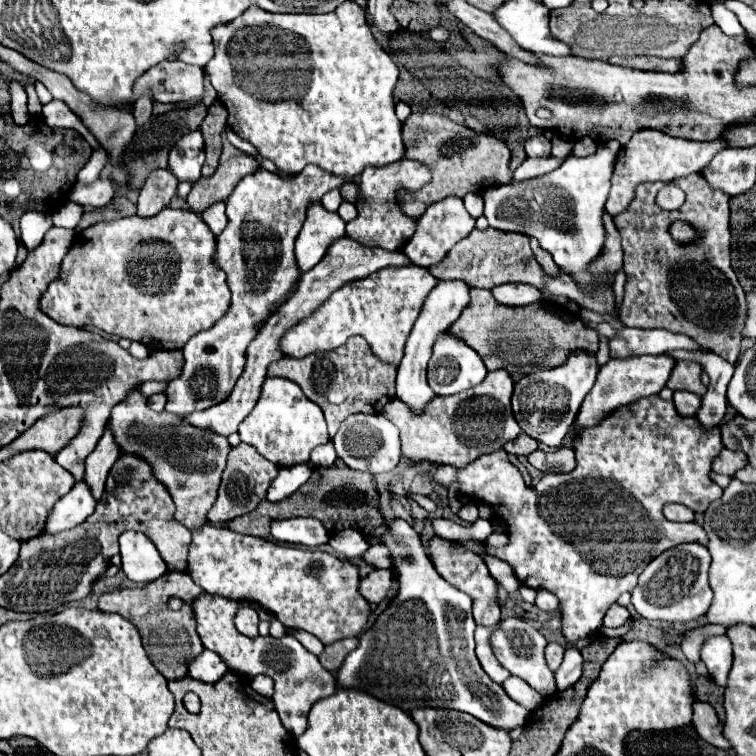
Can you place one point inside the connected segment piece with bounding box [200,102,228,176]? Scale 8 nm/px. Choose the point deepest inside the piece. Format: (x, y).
(215, 121)

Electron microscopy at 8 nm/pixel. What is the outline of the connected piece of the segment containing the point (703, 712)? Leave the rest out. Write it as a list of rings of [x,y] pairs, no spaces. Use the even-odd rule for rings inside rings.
[[[694,702],[694,716],[692,716],[692,724],[698,732],[698,736],[702,740],[706,740],[708,744],[728,750],[730,744],[728,740],[722,736],[722,724],[714,712],[714,708],[706,702]]]

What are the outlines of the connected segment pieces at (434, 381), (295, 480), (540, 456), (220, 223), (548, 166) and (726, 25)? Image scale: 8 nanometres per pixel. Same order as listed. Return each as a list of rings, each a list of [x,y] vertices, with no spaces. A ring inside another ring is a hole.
[[[448,330],[436,338],[436,344],[432,346],[432,358],[428,362],[428,384],[436,394],[450,396],[450,394],[464,392],[482,382],[487,373],[488,370],[480,354],[476,350],[468,348],[468,344],[464,344],[464,340],[452,336]]]
[[[308,462],[296,464],[292,468],[280,468],[278,476],[272,480],[268,488],[268,500],[270,502],[280,502],[288,498],[292,492],[296,492],[312,474],[312,466]]]
[[[560,446],[554,452],[542,452],[536,450],[528,456],[530,464],[542,472],[556,472],[556,474],[568,474],[574,470],[576,466],[576,458],[574,458],[574,450],[568,446]]]
[[[216,202],[216,204],[212,204],[208,210],[204,210],[202,214],[202,220],[210,226],[210,230],[214,232],[214,234],[220,234],[222,230],[224,230],[224,226],[226,226],[226,214],[224,214],[224,202]]]
[[[546,156],[546,158],[526,158],[516,170],[514,170],[514,182],[522,182],[522,180],[532,180],[538,178],[542,174],[552,172],[554,168],[558,168],[562,164],[562,160]]]
[[[714,6],[712,18],[714,18],[714,24],[720,26],[720,30],[724,30],[728,36],[748,36],[744,28],[736,28],[736,16],[728,12],[724,6]]]

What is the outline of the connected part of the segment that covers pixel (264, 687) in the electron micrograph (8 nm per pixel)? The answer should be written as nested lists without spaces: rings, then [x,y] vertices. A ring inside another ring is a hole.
[[[254,676],[254,678],[250,680],[250,684],[252,684],[252,688],[254,688],[258,694],[262,694],[262,696],[266,698],[271,698],[274,694],[274,681],[272,678],[268,678],[268,676]]]

